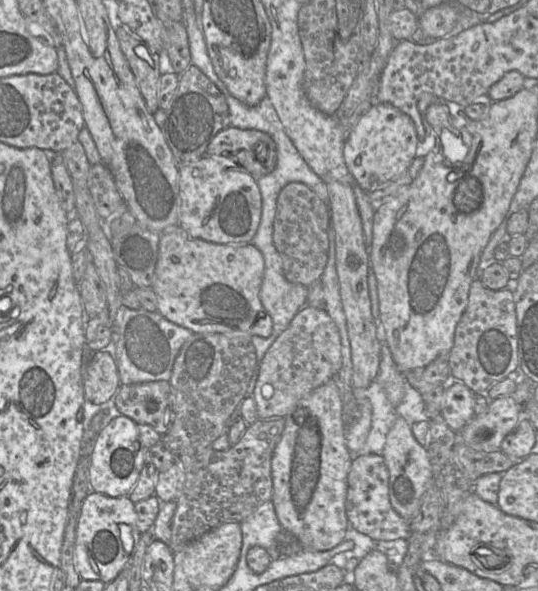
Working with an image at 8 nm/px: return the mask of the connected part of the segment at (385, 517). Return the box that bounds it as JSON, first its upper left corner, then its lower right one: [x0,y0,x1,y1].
[346,455,409,540]

